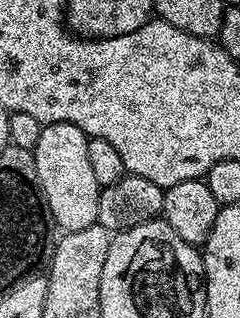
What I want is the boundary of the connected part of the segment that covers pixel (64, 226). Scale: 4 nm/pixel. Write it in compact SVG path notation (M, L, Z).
M72 123L43 125L40 139L33 149L38 187L42 190L45 212L49 220L59 225L59 230L71 233L92 227L98 219L100 186L88 160L90 138Z

